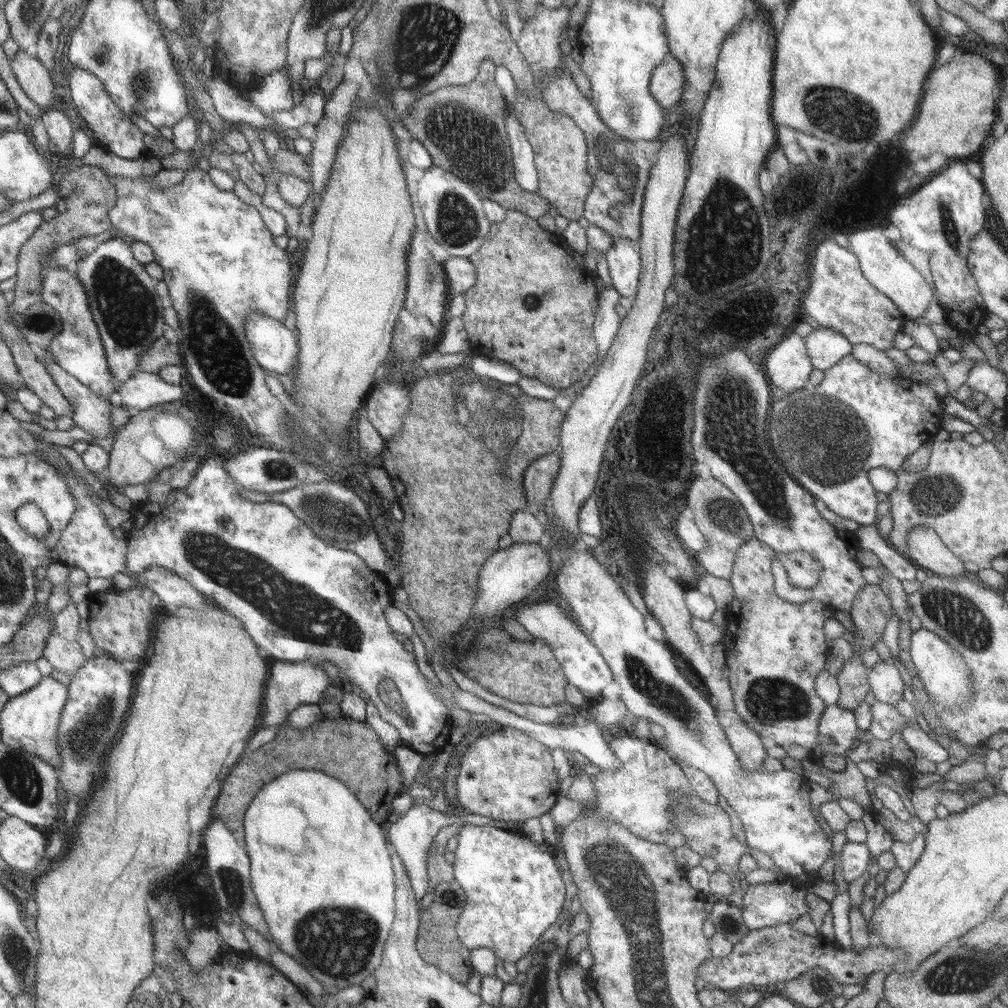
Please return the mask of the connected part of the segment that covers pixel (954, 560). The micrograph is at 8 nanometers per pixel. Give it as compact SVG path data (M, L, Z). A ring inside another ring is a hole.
M918 526L907 534L909 558L918 568L950 579L969 576L961 561L938 536L934 529Z

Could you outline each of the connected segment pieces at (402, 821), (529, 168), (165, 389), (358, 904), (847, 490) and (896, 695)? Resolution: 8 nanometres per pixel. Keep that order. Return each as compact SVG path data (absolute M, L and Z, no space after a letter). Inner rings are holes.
M412 806L404 815L402 815L398 822L389 824L389 839L392 842L393 850L398 854L404 869L408 873L408 878L411 880L411 887L413 888L414 899L416 905L420 907L419 901L428 892L430 886L428 878L428 852L434 843L434 837L442 828L450 826L451 824L461 820L463 816L452 815L448 816L439 811L432 811L428 806Z
M507 109L508 124L512 130L507 130L512 154L514 154L515 176L519 184L528 192L537 193L539 190L539 176L535 165L535 154L532 145L525 135L525 128L519 118Z
M138 371L117 386L117 402L132 411L145 411L163 402L178 402L182 387L166 384L158 374Z
M294 769L287 770L280 774L276 779L266 783L259 794L252 800L247 814L243 820L243 827L246 829L244 838L244 848L250 856L250 874L254 894L258 901L258 908L262 910L262 916L268 923L269 931L273 936L273 942L276 948L295 958L304 968L308 969L317 978L322 986L332 988L336 986L348 986L348 984L360 984L368 974L373 974L380 964L380 958L383 958L382 946L384 940L390 935L390 926L394 920L394 869L392 869L392 860L390 860L390 850L386 846L384 834L380 824L374 820L371 812L368 812L366 806L335 777L328 776L328 773L312 769Z
M852 354L844 356L834 364L818 386L808 384L804 392L794 392L784 400L771 401L769 445L786 472L832 512L859 525L874 525L879 502L868 471L871 468L898 471L908 456L925 443L933 442L942 428L943 400L930 387L918 384L906 374L898 379L884 378L854 357Z
M880 661L868 670L870 690L875 700L896 705L903 698L904 682L893 662Z

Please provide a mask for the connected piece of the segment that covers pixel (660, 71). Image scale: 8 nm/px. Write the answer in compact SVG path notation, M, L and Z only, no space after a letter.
M668 54L651 75L651 95L660 102L660 107L668 110L681 101L684 90L685 74L681 62Z

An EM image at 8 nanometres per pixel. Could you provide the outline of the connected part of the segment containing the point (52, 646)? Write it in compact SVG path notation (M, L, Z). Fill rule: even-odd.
M57 632L47 636L43 657L56 670L73 675L85 663L85 656L78 642L66 640Z

